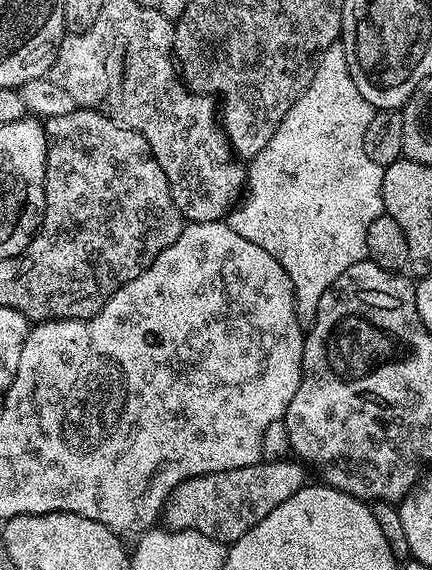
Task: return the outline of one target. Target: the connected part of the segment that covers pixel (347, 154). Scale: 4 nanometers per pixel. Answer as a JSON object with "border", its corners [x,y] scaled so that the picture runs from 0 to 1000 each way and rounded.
{"border":[[[787,72],[766,77],[734,107],[734,119],[720,135],[720,149],[711,149],[711,156],[688,172],[683,184],[674,184],[674,191],[664,191],[664,205],[655,205],[655,212],[646,212],[646,226],[637,226],[627,247],[618,247],[618,254],[609,254],[602,268],[574,288],[572,333],[556,354],[532,368],[525,379],[530,398],[544,402],[544,409],[553,409],[553,416],[572,416],[572,423],[583,423],[588,430],[600,430],[600,437],[613,437],[618,444],[627,444],[627,451],[637,451],[646,458],[646,465],[655,468],[664,486],[674,486],[688,561],[699,577],[722,574],[738,542],[738,528],[748,528],[748,514],[757,514],[762,502],[785,486],[794,486],[794,479],[803,479],[803,472],[813,472],[813,465],[847,460],[850,395],[859,395],[859,388],[868,388],[868,381],[877,381],[891,368],[882,344],[887,296],[868,282],[859,282],[840,261],[840,240],[850,233],[850,219],[859,219],[866,193],[866,188],[850,177],[850,170],[840,170],[840,163],[831,163],[831,156],[813,135],[813,121],[803,114],[803,100],[799,98],[799,81]]]}

